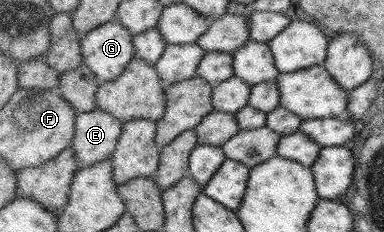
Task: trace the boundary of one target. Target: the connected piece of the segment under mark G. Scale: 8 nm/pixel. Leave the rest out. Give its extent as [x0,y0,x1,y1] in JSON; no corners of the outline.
[80,21,134,83]

